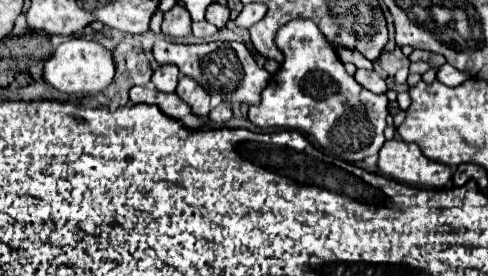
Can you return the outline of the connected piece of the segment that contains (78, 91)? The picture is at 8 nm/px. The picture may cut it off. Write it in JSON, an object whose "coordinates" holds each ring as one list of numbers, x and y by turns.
{"coordinates":[[76,37,60,43,54,55,44,63,44,71,42,71,42,81,46,85,56,89,58,93,72,95,78,99,104,91,112,83,112,77,114,77,112,53,94,41,84,41]]}

